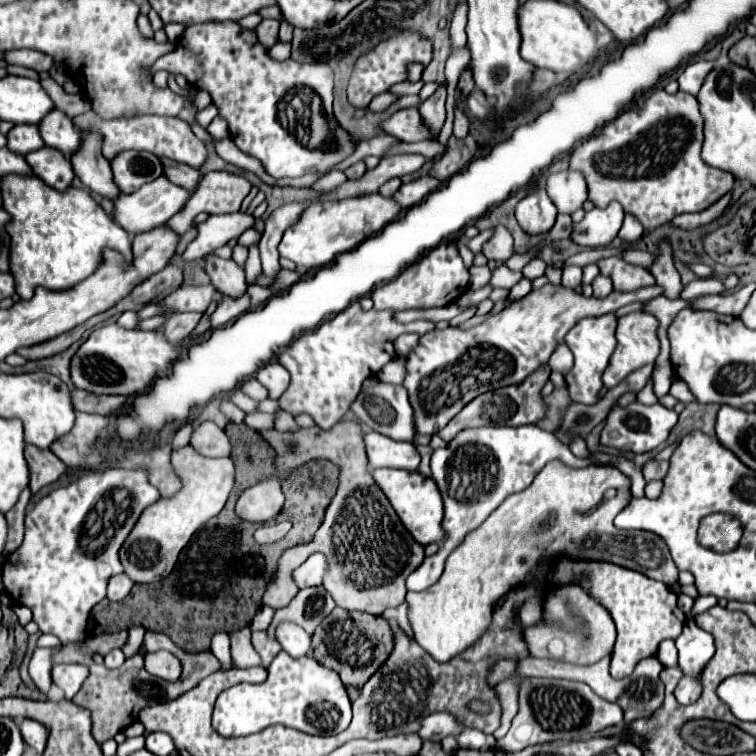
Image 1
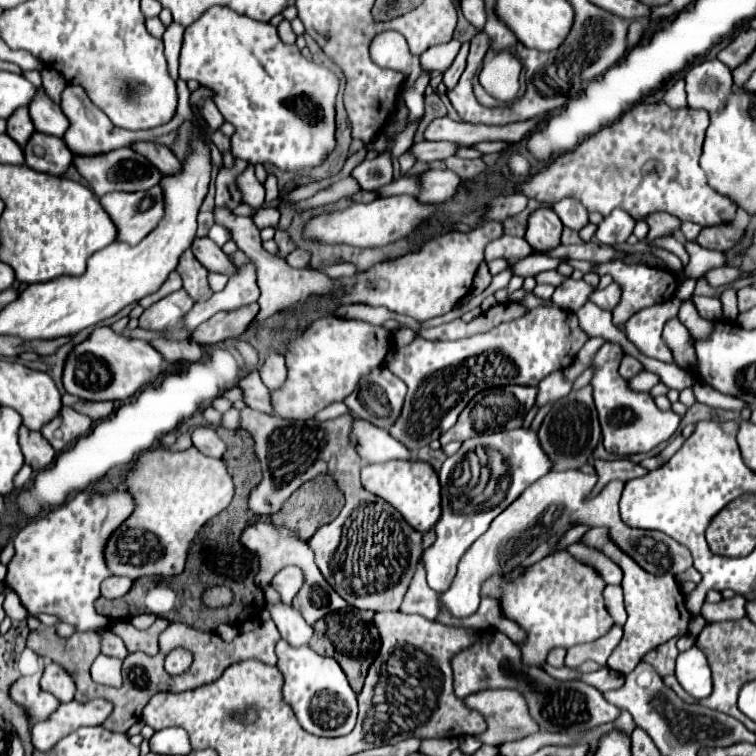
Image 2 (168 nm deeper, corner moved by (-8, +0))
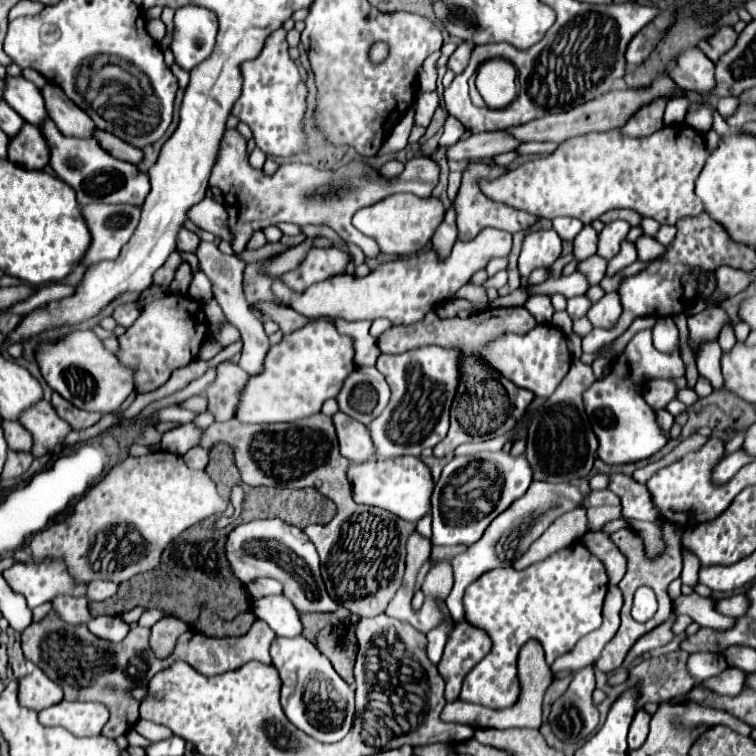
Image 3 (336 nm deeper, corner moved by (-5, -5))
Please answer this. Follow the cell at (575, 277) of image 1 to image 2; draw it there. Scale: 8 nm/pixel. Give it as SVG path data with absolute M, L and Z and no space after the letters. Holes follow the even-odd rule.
M567 277L553 293L553 301L563 307L563 309L569 309L569 311L577 311L579 307L583 307L583 303L589 299L593 287L583 281L583 279L573 279L573 277Z

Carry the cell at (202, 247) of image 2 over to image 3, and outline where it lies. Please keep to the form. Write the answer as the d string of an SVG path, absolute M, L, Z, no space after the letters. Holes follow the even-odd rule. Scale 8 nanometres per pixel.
M180 228L180 234L176 240L178 240L178 250L186 250L186 252L194 252L200 242L200 238L186 228Z

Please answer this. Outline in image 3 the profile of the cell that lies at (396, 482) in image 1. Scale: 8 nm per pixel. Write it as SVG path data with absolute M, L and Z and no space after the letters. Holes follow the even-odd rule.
M370 458L370 462L352 464L346 476L352 484L354 500L358 504L384 508L410 522L416 522L430 512L430 494L434 482L428 466L420 458Z

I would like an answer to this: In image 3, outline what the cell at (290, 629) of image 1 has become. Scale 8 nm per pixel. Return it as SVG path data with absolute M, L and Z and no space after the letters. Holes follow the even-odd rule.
M272 594L256 600L252 604L252 612L256 618L264 620L276 636L298 636L302 634L302 622L298 610L284 594Z

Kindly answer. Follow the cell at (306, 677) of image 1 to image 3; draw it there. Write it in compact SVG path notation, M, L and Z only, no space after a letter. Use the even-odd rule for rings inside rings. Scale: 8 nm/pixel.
M276 636L270 646L274 668L282 678L282 708L286 718L308 736L320 742L342 740L354 720L354 690L336 674L330 660L304 636L280 638Z

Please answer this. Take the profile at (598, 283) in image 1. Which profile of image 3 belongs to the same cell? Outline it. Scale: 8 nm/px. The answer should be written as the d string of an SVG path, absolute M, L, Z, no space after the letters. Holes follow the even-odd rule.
M612 292L612 294L606 294L600 302L592 304L592 308L588 310L588 320L596 328L612 328L616 326L620 314L622 314L620 296Z

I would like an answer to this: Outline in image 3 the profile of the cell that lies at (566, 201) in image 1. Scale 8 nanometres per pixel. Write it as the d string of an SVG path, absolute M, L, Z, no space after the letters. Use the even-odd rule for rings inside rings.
M554 218L552 224L562 240L574 240L574 236L582 230L582 222L576 218Z

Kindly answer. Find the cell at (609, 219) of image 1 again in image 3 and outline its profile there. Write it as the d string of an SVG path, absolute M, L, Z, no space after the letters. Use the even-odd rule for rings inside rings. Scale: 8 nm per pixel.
M614 220L606 224L604 230L598 234L598 256L602 256L604 260L614 258L620 250L620 242L626 240L630 228L632 226L626 220Z

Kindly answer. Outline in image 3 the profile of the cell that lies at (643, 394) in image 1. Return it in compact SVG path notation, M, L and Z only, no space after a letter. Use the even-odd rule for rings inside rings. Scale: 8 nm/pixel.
M658 410L658 412L656 412L656 422L658 422L662 434L670 440L670 428L672 428L672 424L674 424L674 416L668 414L666 410Z

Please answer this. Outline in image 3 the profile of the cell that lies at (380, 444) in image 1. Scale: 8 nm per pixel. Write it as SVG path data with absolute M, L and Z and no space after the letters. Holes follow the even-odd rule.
M336 412L332 416L338 442L340 442L340 452L344 458L350 462L366 462L374 456L374 444L370 440L370 432L364 424L356 422L354 418L344 416L342 412Z

